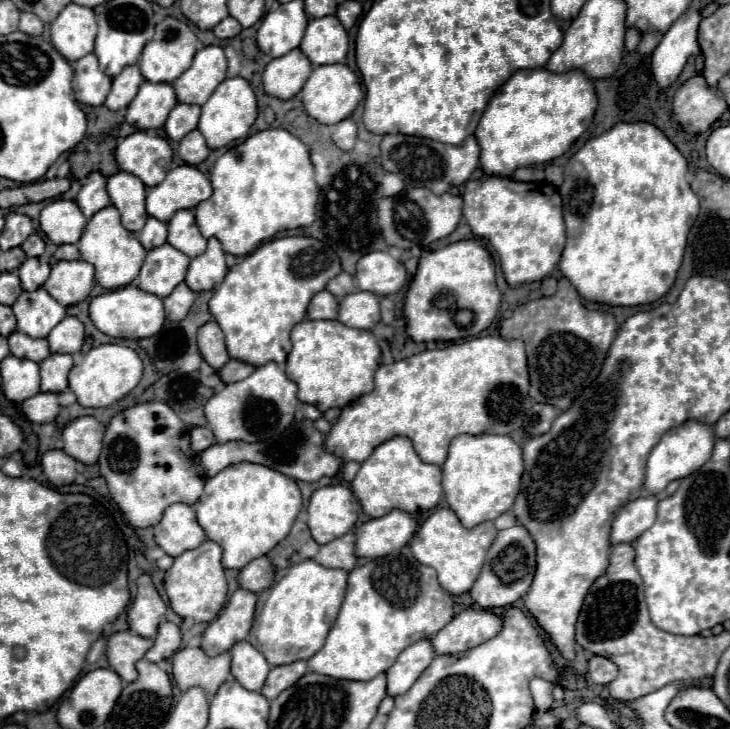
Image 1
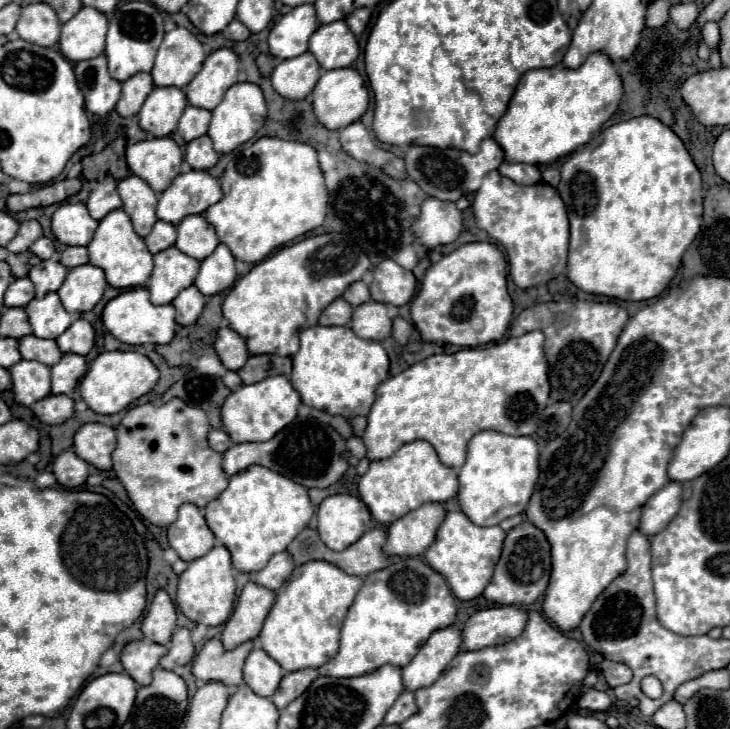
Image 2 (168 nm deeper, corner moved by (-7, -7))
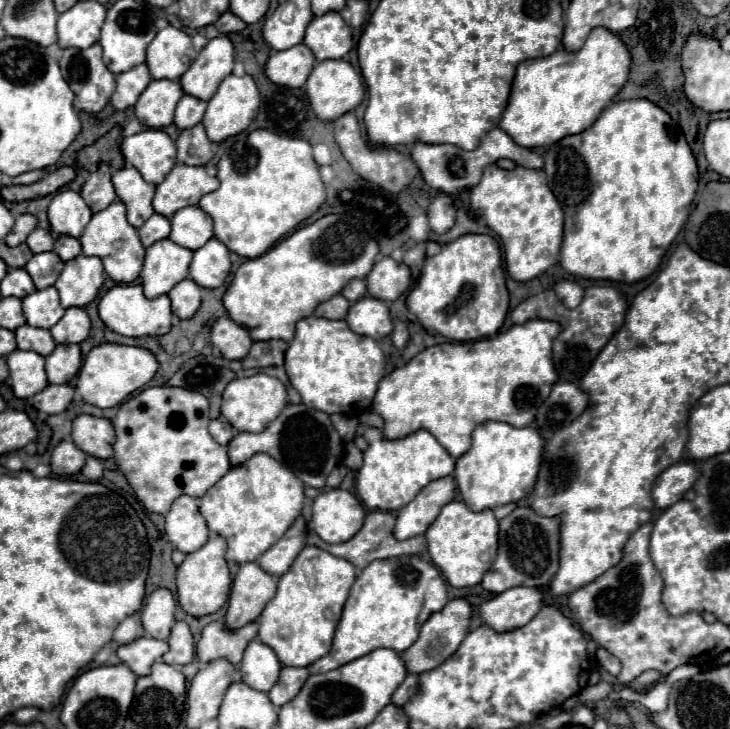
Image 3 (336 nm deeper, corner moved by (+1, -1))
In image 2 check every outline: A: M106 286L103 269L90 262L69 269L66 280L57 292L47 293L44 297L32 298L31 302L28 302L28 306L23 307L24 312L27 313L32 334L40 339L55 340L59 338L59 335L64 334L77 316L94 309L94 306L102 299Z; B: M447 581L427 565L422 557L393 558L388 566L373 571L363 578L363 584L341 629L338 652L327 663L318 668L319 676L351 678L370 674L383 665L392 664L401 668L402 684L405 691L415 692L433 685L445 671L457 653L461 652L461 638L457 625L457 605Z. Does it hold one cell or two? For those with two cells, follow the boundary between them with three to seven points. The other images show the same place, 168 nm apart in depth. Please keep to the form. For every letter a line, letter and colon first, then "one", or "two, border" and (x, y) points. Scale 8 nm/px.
A: two, border (57, 292), (56, 294), (62, 305), (76, 316)
B: two, border (456, 625), (452, 624), (435, 630), (401, 668)

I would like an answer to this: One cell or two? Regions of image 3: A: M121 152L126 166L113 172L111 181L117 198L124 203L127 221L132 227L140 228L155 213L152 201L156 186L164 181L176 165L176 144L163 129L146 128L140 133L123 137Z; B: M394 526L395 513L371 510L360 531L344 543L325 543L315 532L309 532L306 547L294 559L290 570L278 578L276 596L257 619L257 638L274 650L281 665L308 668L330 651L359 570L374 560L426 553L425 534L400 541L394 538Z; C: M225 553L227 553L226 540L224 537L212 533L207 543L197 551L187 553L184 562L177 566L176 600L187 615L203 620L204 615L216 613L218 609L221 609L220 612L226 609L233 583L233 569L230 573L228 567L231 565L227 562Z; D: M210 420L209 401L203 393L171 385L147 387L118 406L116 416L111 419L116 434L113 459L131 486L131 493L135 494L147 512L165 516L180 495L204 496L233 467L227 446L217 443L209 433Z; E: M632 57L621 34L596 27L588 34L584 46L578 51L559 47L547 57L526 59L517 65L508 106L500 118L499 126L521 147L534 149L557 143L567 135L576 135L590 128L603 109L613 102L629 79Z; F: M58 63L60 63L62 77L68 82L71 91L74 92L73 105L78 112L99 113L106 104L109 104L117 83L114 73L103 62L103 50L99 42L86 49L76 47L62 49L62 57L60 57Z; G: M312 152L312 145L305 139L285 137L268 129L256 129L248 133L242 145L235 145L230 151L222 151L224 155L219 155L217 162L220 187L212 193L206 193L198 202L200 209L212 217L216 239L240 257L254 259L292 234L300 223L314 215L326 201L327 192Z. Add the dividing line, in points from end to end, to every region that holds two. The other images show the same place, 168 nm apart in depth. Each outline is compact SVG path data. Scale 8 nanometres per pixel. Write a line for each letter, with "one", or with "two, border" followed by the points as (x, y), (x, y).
A: two, border (126, 165), (132, 166), (146, 181), (155, 186)
B: two, border (307, 544), (314, 544), (348, 560), (358, 570)
C: one
D: one
E: one
F: one
G: one

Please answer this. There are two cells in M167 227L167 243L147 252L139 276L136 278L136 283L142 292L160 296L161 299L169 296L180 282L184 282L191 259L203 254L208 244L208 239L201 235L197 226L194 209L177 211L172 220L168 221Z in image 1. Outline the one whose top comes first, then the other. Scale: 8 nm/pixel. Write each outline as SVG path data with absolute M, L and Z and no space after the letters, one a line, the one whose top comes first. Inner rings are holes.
M194 209L177 211L167 223L167 243L173 248L193 259L203 254L208 244L208 239L201 235L197 226Z
M165 243L147 252L136 283L142 292L165 298L184 282L191 258Z

